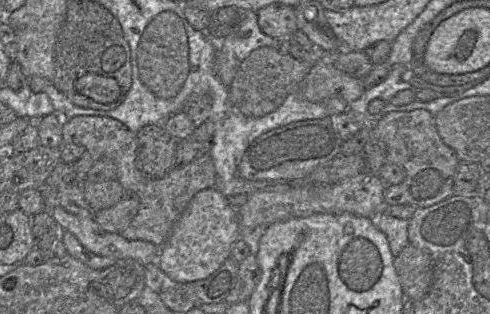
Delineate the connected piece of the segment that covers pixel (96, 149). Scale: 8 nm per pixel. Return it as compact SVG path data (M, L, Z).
M75 116L62 127L63 144L82 145L95 157L110 158L117 167L116 180L124 187L126 192L133 192L138 195L140 205L137 214L130 224L121 232L129 240L143 240L161 247L168 238L175 222L186 209L193 196L204 189L214 188L217 180L217 173L209 154L180 167L174 167L164 177L159 179L149 178L144 175L136 165L136 133L131 132L122 122L104 116Z

